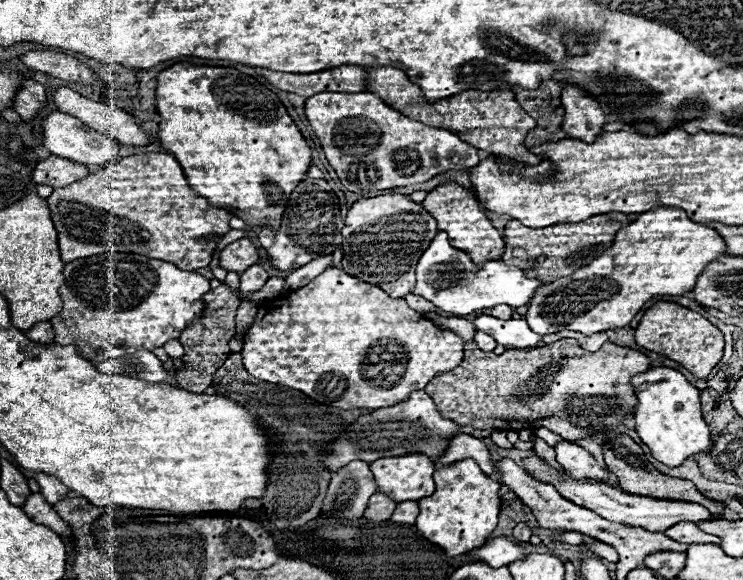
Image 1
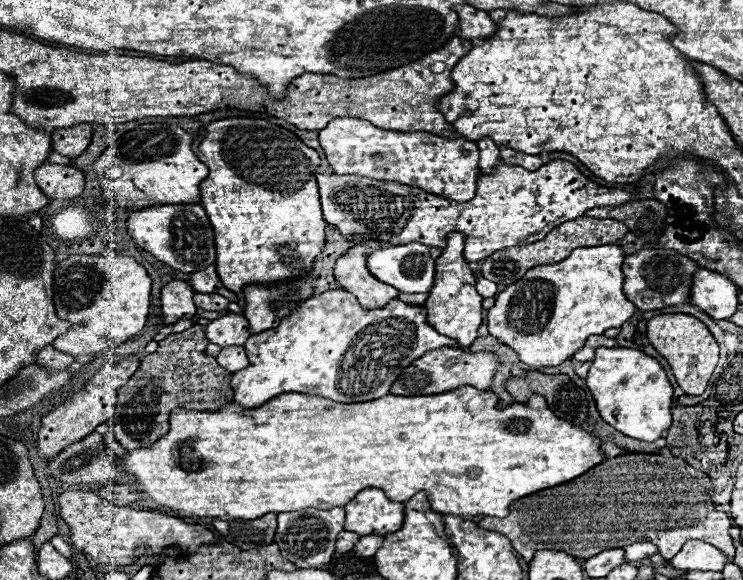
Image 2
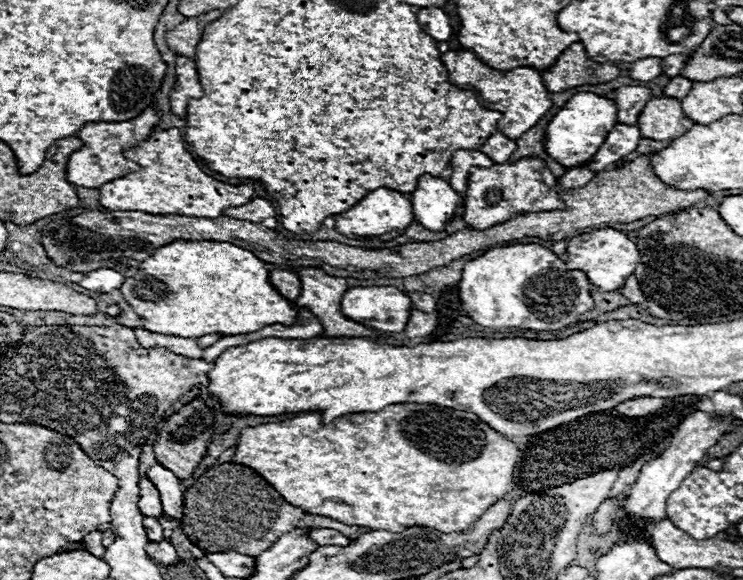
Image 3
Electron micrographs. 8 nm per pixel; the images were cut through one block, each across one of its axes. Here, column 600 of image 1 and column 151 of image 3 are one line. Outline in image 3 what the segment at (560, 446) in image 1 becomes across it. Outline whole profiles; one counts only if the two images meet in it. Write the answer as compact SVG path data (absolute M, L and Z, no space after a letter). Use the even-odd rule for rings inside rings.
M154 464L148 470L148 478L152 478L152 484L156 486L156 490L160 490L162 514L172 522L180 522L182 520L182 508L184 508L184 496L182 496L180 480L160 464Z

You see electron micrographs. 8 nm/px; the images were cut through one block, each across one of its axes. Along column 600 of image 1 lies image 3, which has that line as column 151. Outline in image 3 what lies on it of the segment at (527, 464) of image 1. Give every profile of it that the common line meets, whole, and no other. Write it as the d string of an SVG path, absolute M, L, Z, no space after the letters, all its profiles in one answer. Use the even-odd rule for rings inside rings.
M140 478L138 486L140 486L140 500L138 500L140 514L144 518L148 518L148 516L160 518L162 516L162 504L160 504L160 494L158 494L156 486L148 478Z

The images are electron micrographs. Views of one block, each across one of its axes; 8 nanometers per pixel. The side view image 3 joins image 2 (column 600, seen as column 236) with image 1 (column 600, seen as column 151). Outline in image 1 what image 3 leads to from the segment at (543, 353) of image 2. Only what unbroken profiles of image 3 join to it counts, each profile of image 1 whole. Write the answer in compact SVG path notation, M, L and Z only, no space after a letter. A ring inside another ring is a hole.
M656 208L640 214L632 224L624 226L616 234L612 246L594 262L576 270L572 276L560 278L552 284L544 284L528 306L528 324L538 334L554 334L558 330L574 330L586 336L594 332L604 332L610 328L622 328L632 322L640 308L652 296L682 296L696 286L698 276L704 268L726 254L724 240L710 226L692 222L684 210L676 208Z

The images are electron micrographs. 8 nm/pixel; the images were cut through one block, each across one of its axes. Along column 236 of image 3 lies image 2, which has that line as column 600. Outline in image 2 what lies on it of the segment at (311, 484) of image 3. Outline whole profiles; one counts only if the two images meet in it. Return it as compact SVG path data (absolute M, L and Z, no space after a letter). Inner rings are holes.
M458 386L454 390L432 394L432 396L384 396L376 398L372 402L358 402L358 404L340 404L322 396L310 396L300 392L288 392L280 394L272 400L268 400L260 408L242 408L238 404L228 404L218 412L196 412L196 410L174 410L170 414L170 432L160 438L160 442L154 442L150 448L132 450L122 460L122 466L128 474L134 476L138 482L138 488L146 492L156 504L168 506L172 510L184 510L194 516L208 516L208 518L220 518L220 520L256 520L264 514L280 514L280 512L294 512L304 508L318 508L318 510L332 510L336 506L344 506L348 500L352 500L360 490L366 488L380 488L392 502L406 502L416 492L426 492L430 508L438 514L456 514L456 516L496 516L504 518L508 516L508 506L516 498L524 498L528 494L570 482L572 478L578 478L580 474L588 472L592 466L606 460L604 452L600 450L598 438L566 420L560 420L546 404L546 400L540 394L532 394L526 402L512 402L504 408L498 406L498 396L488 390L476 390L472 386Z

